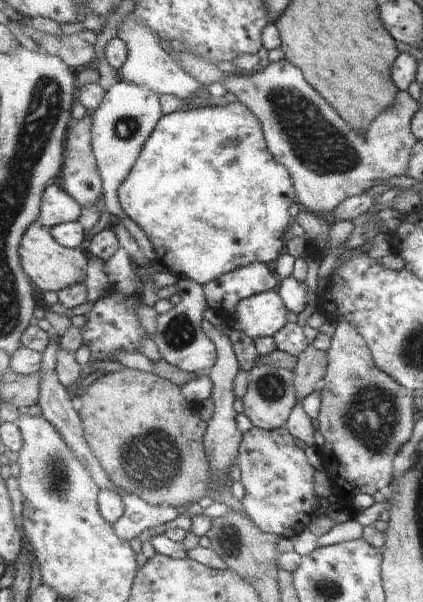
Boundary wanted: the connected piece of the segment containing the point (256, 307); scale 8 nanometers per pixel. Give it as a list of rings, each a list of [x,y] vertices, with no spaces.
[[[271,290],[239,302],[227,325],[253,339],[274,336],[288,324],[287,313],[278,290]]]

